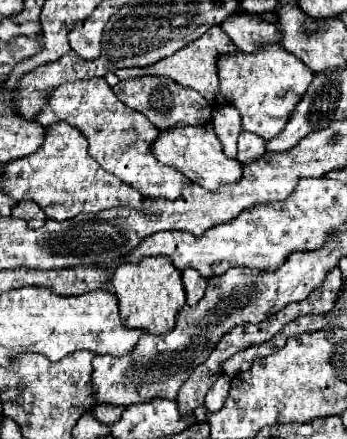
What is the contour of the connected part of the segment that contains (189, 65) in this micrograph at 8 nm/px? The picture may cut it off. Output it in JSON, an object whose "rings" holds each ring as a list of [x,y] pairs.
{"rings":[[[212,25],[202,37],[198,37],[192,43],[188,43],[186,47],[176,51],[174,55],[164,57],[158,63],[148,65],[148,67],[120,69],[120,71],[116,71],[116,75],[118,75],[118,79],[132,79],[132,77],[142,77],[142,75],[166,75],[166,77],[174,79],[176,83],[180,83],[182,87],[196,89],[200,95],[204,95],[204,99],[208,99],[208,103],[216,105],[216,103],[224,103],[224,97],[222,97],[220,87],[218,87],[220,85],[218,83],[218,59],[220,59],[220,55],[234,55],[236,51],[238,51],[238,47],[222,31],[222,27],[220,25]]]}

